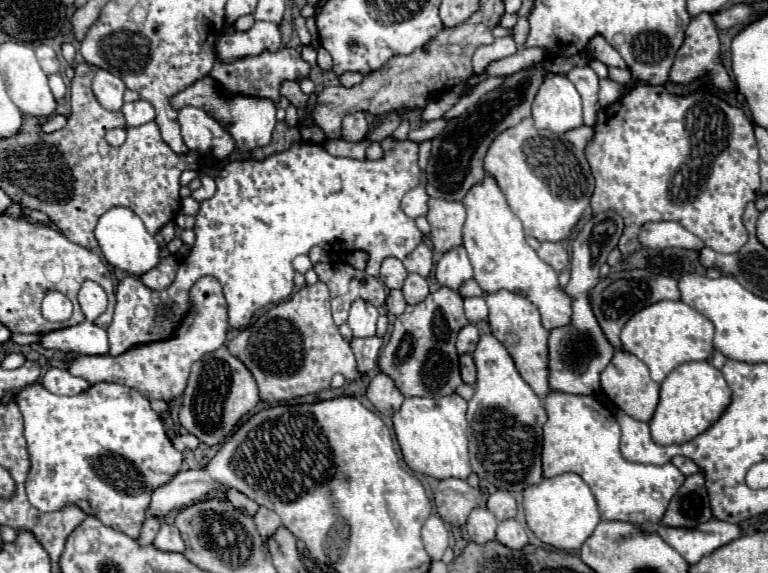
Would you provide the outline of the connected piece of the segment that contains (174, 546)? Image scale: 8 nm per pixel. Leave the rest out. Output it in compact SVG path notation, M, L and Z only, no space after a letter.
M166 522L158 530L154 546L164 552L184 552L184 542L180 538L178 528L174 524L166 524Z

